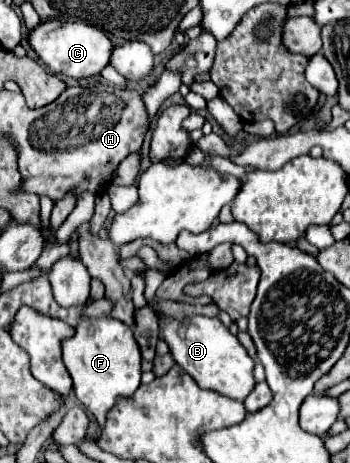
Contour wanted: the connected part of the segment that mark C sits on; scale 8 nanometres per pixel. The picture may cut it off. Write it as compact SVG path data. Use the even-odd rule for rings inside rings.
M44 20L36 28L28 32L28 44L38 54L38 58L54 72L72 78L88 78L98 74L110 60L112 42L108 36L84 22L68 22L68 20Z

